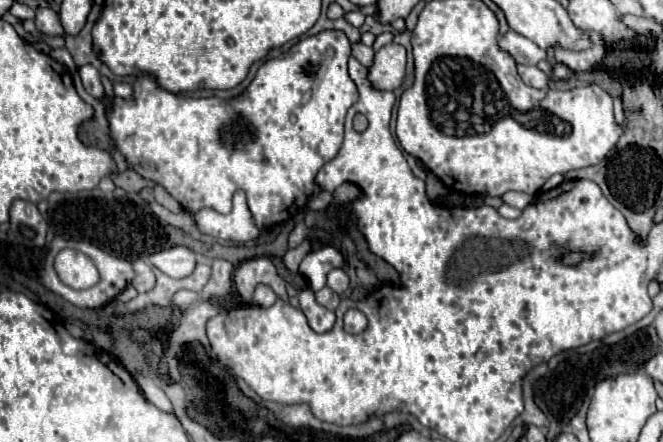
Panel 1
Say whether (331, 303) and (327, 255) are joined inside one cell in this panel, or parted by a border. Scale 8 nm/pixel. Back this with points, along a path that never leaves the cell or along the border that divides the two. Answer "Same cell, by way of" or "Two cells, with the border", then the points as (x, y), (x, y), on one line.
Two cells, with the border (315, 293), (319, 292), (319, 290), (321, 290), (321, 288), (324, 288), (326, 285)

